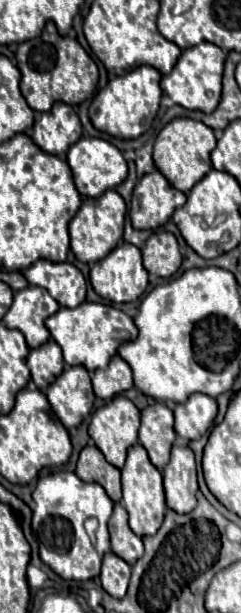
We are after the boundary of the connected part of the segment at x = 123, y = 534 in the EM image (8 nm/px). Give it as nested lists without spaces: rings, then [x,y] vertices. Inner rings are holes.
[[[120,503],[114,505],[114,513],[108,523],[110,529],[110,541],[112,541],[112,551],[122,557],[128,565],[134,565],[142,555],[144,555],[144,545],[138,535],[132,533],[128,527],[128,513]]]

